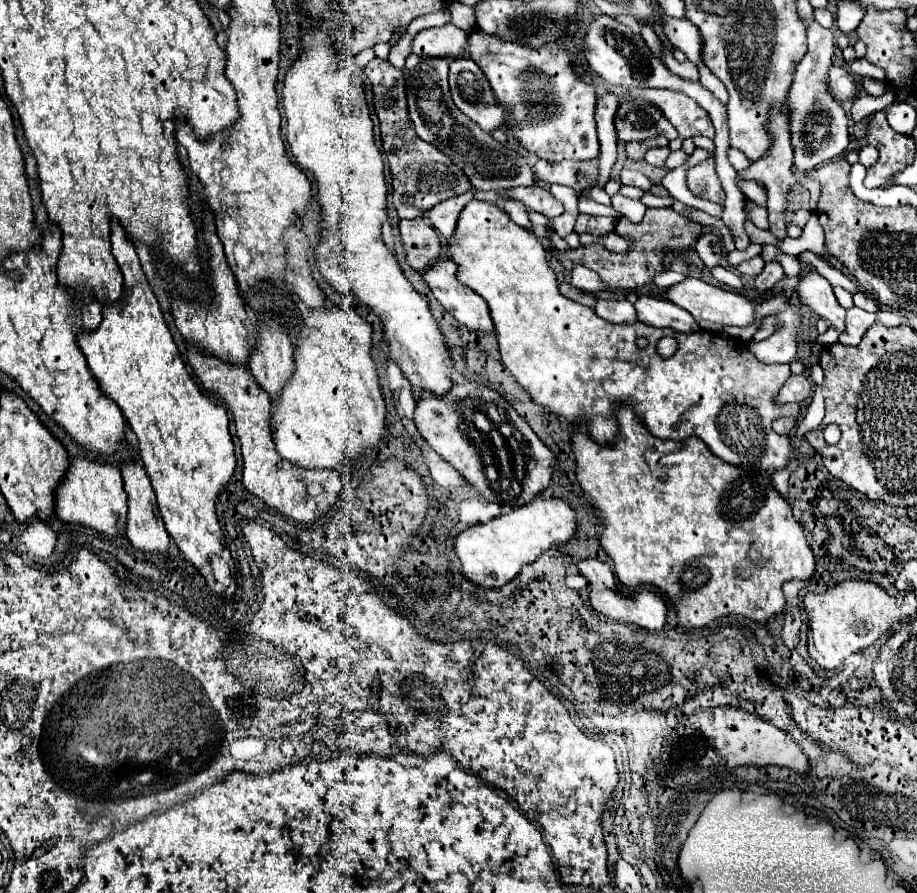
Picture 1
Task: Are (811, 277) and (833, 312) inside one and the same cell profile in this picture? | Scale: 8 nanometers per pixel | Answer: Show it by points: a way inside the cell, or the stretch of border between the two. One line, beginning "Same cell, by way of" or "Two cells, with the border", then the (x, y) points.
Same cell, by way of (826, 311)

